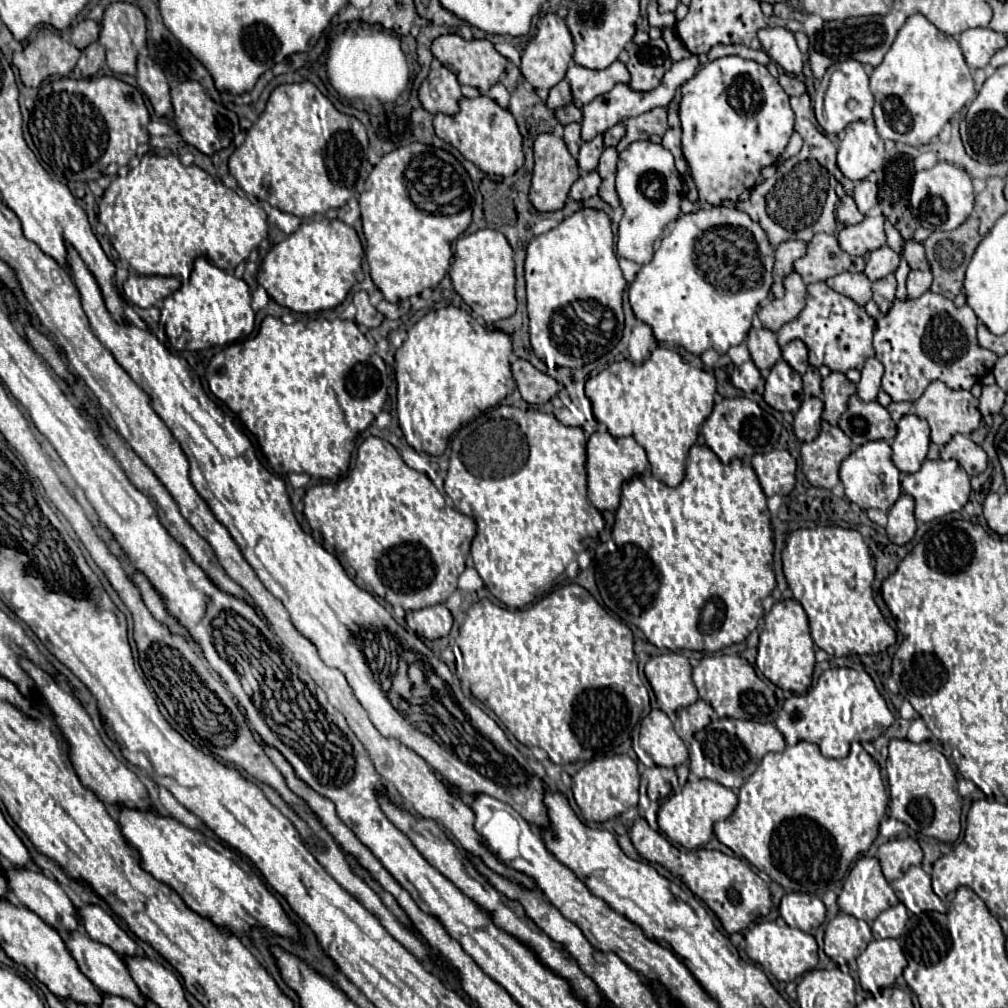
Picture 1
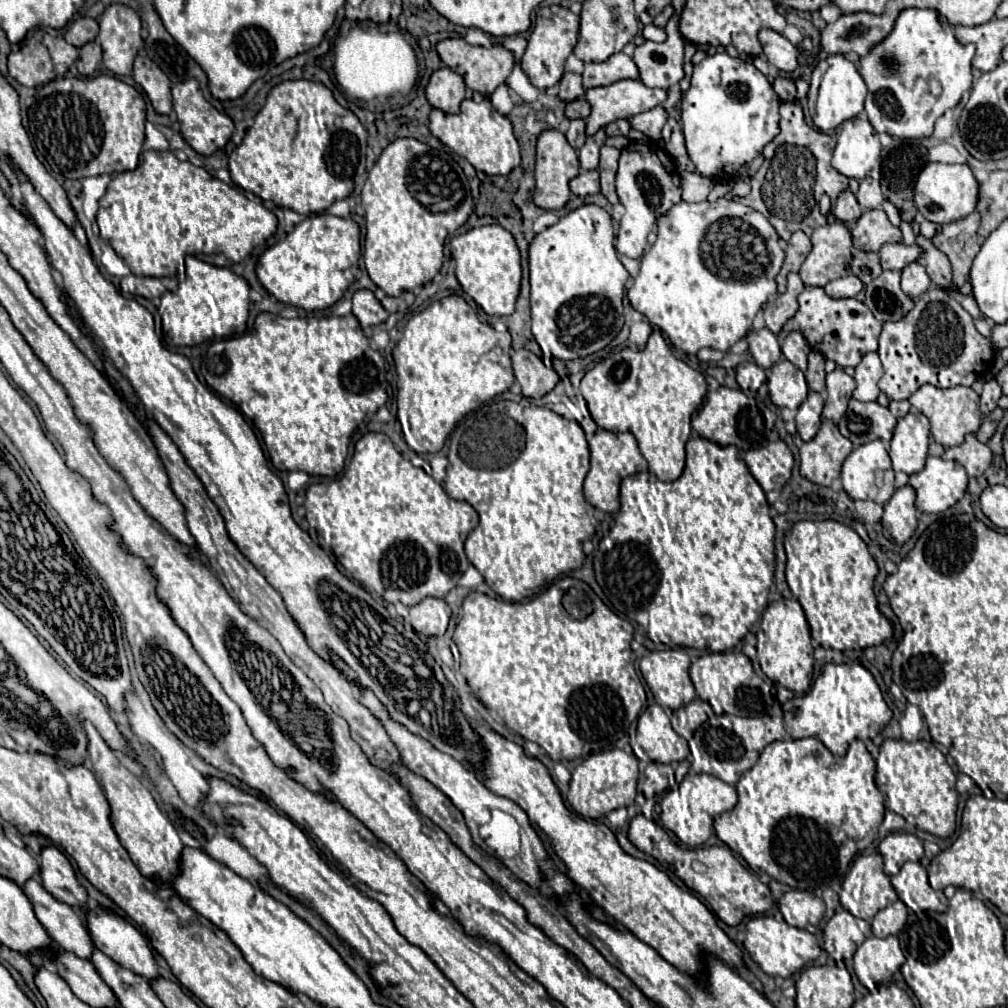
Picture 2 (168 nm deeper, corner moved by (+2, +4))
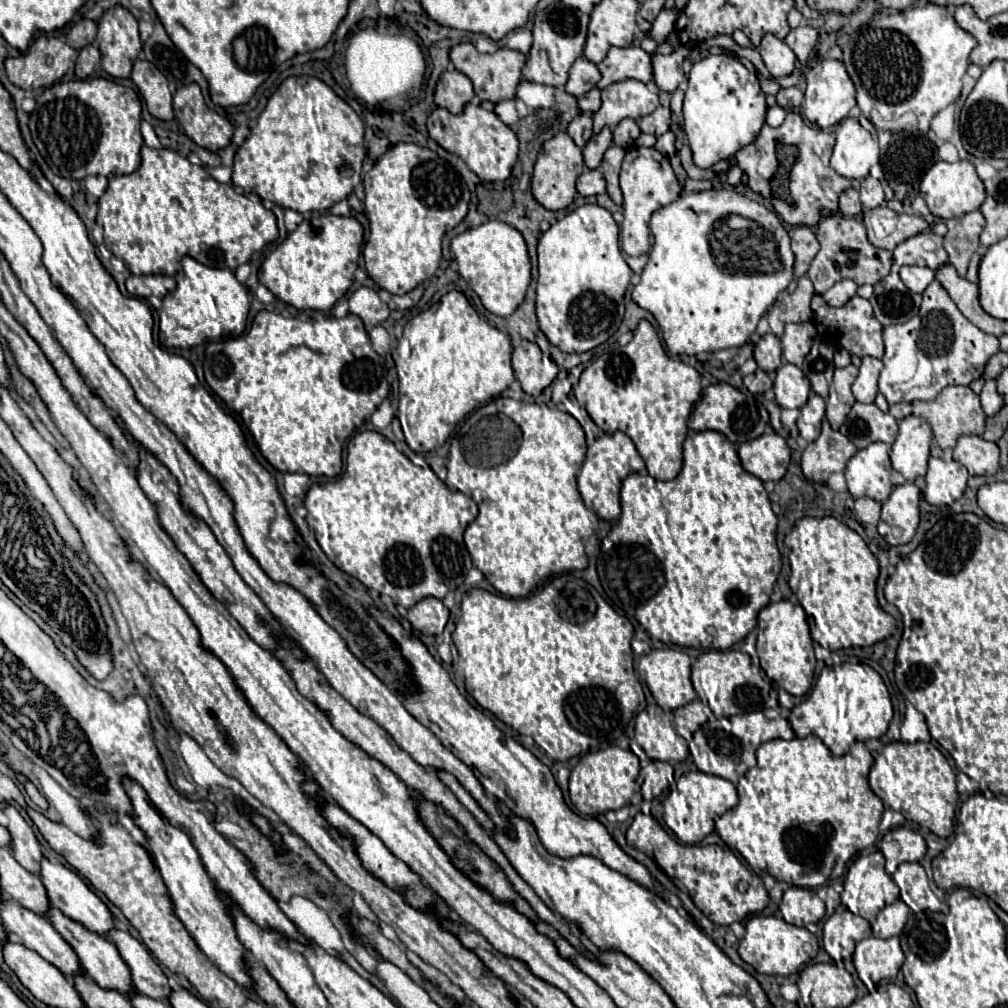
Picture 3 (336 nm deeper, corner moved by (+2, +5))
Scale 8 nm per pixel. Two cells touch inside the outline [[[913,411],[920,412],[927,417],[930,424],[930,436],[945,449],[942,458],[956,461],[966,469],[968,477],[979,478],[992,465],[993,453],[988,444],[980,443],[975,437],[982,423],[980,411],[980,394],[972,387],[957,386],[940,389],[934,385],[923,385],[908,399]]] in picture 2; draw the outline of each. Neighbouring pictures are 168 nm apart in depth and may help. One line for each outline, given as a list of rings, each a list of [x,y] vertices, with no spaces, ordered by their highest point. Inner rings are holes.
[[[923,385],[908,399],[913,411],[920,412],[927,417],[930,424],[930,436],[944,448],[956,447],[965,441],[969,434],[977,433],[982,423],[980,411],[980,394],[972,387],[957,386],[940,389],[934,385]]]
[[[969,434],[956,447],[944,449],[942,458],[956,461],[966,469],[968,477],[979,478],[992,465],[993,453],[988,444],[980,443],[975,434]]]

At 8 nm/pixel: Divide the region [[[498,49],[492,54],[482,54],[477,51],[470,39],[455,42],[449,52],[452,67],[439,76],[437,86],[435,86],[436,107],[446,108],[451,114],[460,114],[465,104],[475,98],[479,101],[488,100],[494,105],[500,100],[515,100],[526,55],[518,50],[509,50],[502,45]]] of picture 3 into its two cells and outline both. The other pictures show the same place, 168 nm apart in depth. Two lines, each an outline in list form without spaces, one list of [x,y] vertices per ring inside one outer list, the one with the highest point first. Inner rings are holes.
[[[469,39],[455,42],[449,52],[452,68],[465,74],[472,82],[475,98],[479,101],[488,100],[494,105],[500,100],[516,99],[516,89],[526,62],[526,55],[518,50],[509,50],[502,45],[498,49],[492,54],[482,54]]]
[[[452,67],[439,76],[434,95],[436,107],[446,108],[451,114],[460,114],[465,104],[475,100],[472,82]]]

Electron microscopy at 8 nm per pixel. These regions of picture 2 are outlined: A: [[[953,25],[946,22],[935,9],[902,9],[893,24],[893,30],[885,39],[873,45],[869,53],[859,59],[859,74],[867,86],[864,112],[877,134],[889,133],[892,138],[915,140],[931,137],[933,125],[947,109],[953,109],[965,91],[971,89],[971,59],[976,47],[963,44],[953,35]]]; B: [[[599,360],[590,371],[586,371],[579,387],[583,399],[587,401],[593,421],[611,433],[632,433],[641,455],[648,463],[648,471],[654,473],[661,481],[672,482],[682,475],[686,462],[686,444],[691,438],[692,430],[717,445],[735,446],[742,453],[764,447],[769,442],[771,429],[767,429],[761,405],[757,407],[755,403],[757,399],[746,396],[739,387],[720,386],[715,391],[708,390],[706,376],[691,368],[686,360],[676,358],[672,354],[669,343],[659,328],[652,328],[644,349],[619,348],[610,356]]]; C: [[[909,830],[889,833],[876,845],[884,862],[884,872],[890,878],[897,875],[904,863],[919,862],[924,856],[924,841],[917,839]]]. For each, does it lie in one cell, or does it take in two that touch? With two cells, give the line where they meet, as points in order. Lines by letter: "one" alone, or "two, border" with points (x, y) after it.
A: one
B: two, border (708, 390), (699, 408), (690, 418), (690, 427), (692, 429)
C: one

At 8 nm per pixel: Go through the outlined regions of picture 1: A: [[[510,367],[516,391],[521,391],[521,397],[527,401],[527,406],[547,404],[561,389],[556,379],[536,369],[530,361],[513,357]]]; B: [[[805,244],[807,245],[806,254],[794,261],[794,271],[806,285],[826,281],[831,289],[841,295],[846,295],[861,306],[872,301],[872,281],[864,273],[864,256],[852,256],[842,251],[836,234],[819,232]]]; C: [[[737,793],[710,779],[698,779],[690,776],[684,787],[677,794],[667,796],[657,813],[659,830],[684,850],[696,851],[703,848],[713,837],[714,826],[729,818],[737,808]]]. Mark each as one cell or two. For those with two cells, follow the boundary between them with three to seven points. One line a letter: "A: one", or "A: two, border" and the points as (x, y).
A: one
B: two, border (863, 272), (845, 270), (828, 277), (826, 280)
C: one

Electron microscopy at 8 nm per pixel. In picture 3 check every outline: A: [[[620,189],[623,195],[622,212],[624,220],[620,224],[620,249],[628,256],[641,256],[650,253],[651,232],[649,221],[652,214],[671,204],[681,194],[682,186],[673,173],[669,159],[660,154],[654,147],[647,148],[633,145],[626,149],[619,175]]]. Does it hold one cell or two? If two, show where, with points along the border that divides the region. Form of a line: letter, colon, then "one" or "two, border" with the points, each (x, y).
A: one

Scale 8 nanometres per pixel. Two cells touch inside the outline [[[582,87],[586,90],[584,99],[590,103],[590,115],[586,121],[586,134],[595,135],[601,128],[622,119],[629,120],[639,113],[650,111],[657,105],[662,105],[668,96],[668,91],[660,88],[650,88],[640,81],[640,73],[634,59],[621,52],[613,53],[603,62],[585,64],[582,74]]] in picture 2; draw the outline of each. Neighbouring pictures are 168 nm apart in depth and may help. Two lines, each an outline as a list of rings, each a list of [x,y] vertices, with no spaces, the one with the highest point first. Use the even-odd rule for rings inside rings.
[[[621,52],[613,53],[609,59],[603,62],[589,62],[585,64],[582,74],[582,87],[585,90],[592,87],[610,85],[621,79],[640,80],[639,69],[634,59]]]
[[[621,79],[610,85],[592,87],[586,90],[584,99],[590,103],[590,115],[584,119],[586,121],[586,134],[595,135],[601,128],[622,119],[629,120],[639,113],[650,111],[657,105],[662,105],[668,96],[668,91],[660,88],[650,88],[645,86],[638,79]]]

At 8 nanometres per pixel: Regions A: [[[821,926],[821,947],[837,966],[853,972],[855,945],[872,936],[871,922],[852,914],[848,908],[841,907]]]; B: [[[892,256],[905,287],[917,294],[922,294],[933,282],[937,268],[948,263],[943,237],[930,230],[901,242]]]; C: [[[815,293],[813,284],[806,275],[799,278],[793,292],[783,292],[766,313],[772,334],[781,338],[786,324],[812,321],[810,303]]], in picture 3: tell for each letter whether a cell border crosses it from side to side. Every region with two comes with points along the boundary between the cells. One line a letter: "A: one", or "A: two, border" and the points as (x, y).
A: one
B: two, border (898, 269), (902, 265), (911, 264), (930, 267), (934, 271)
C: one

